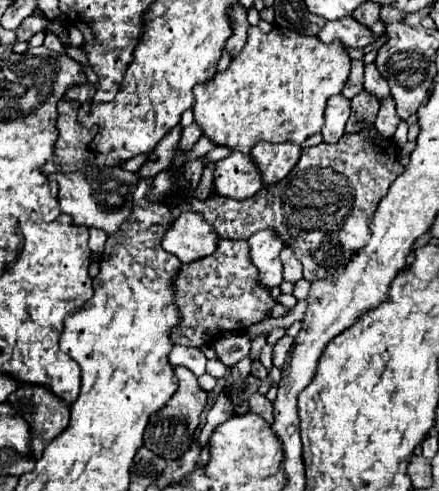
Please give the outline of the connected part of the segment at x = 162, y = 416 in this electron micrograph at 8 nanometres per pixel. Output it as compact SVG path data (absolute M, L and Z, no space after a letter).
M177 366L175 376L179 378L177 392L173 394L173 398L157 414L153 414L149 418L149 424L147 424L147 430L145 430L145 436L143 436L143 444L151 452L155 452L157 456L161 456L165 460L175 460L175 458L183 456L191 448L193 438L195 438L195 430L199 426L199 416L201 416L203 406L207 402L207 392L199 388L197 378L189 368Z

